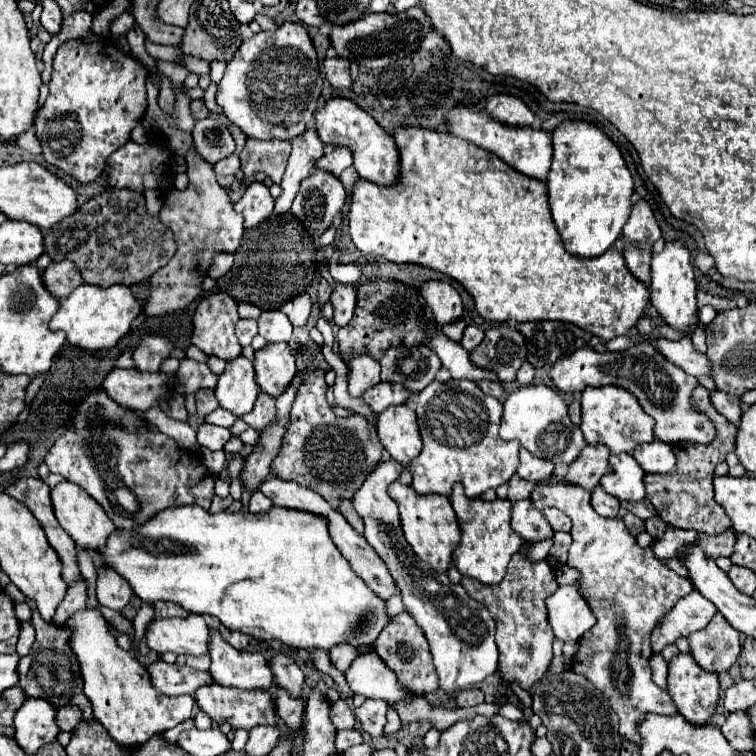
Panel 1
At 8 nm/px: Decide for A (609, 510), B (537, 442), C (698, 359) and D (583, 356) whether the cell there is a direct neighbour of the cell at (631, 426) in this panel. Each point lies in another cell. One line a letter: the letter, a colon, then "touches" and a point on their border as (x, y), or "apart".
A: apart
B: touches (583, 435)
C: apart
D: touches (632, 395)

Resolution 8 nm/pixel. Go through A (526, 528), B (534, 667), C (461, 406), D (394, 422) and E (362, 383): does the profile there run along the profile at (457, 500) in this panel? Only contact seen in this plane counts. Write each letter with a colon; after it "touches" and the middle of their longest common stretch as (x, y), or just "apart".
A: touches (512, 527)
B: touches (504, 572)
C: touches (463, 490)
D: apart
E: apart

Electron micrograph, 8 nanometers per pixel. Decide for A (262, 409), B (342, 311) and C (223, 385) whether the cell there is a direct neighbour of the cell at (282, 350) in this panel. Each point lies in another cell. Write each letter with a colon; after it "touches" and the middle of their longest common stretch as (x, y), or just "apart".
A: touches (267, 394)
B: apart
C: touches (254, 376)

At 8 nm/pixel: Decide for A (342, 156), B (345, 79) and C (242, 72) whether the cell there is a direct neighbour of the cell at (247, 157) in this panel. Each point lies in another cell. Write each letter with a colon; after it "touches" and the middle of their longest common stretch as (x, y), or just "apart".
A: apart
B: apart
C: touches (269, 139)

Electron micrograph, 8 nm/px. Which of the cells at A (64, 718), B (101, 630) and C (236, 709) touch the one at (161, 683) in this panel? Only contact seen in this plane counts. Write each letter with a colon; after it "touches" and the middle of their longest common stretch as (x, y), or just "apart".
A: apart
B: touches (159, 691)
C: touches (203, 686)

